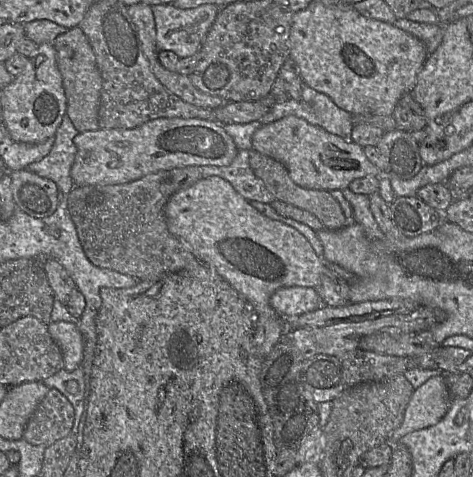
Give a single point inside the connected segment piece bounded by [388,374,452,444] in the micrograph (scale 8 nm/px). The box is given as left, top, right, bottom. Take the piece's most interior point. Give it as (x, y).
(429, 403)

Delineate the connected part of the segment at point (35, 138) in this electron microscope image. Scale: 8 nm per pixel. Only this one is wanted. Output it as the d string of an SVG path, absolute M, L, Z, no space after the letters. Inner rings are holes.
M53 44L38 45L35 55L28 60L21 74L2 87L2 116L3 124L14 141L38 144L55 136L66 114L66 96Z

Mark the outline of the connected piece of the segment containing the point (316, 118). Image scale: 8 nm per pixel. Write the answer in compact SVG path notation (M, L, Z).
M303 85L300 99L276 101L258 122L270 124L286 116L295 116L321 127L344 140L350 140L353 115L339 108L327 95Z

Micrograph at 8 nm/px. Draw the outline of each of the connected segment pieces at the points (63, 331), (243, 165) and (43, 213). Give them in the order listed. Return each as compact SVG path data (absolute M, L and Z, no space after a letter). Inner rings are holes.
M65 321L49 322L48 332L61 350L64 368L67 371L76 370L82 360L84 342L76 323Z
M239 150L228 166L199 167L202 178L218 176L231 184L234 190L247 201L270 204L274 196L266 189L263 181L257 178L249 164L250 151Z
M26 168L8 174L17 209L36 218L45 218L55 212L59 203L58 188L52 180Z

